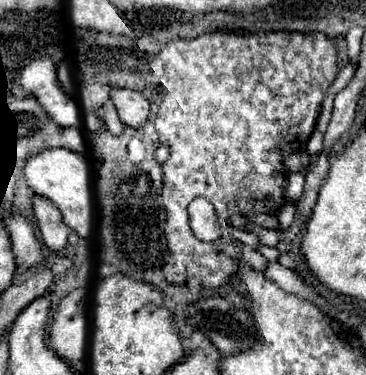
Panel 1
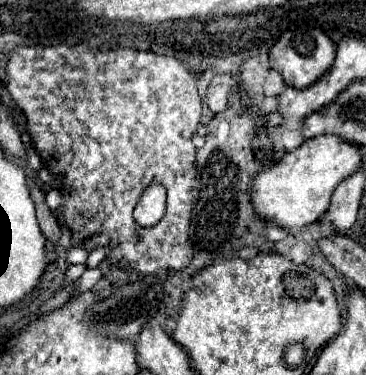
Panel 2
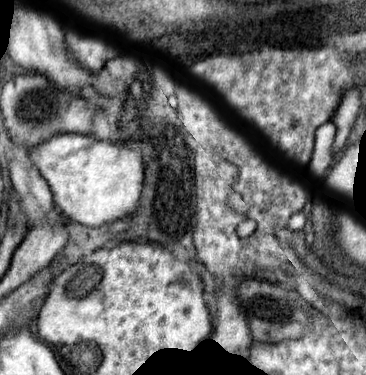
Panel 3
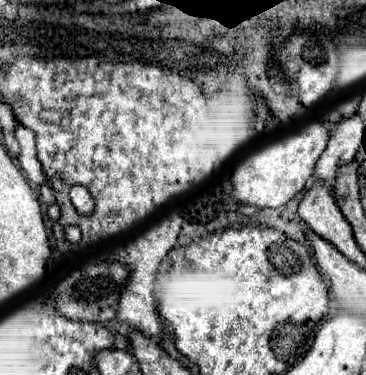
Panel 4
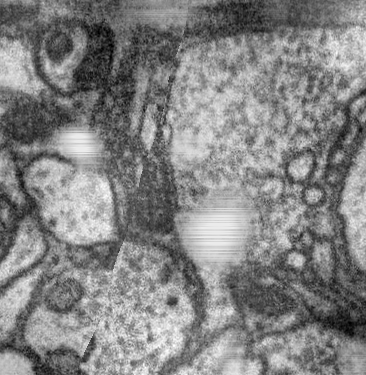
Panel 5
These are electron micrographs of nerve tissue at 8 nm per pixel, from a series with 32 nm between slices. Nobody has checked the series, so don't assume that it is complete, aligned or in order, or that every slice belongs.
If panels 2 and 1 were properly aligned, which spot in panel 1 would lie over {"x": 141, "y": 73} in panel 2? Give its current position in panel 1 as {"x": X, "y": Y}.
{"x": 203, "y": 57}

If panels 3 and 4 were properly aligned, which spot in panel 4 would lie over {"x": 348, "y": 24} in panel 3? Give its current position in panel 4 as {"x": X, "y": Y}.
{"x": 10, "y": 39}

